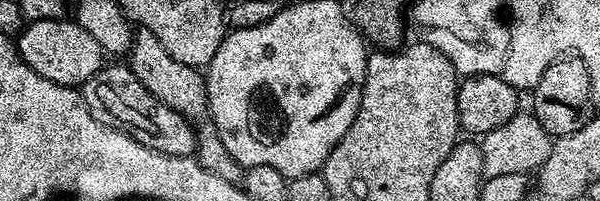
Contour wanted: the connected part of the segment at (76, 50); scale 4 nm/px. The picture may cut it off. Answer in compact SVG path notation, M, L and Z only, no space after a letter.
M36 18L28 21L17 35L19 55L37 72L37 76L45 76L45 80L53 80L53 84L82 87L84 82L103 69L105 55L103 49L81 28L78 21L61 18Z

